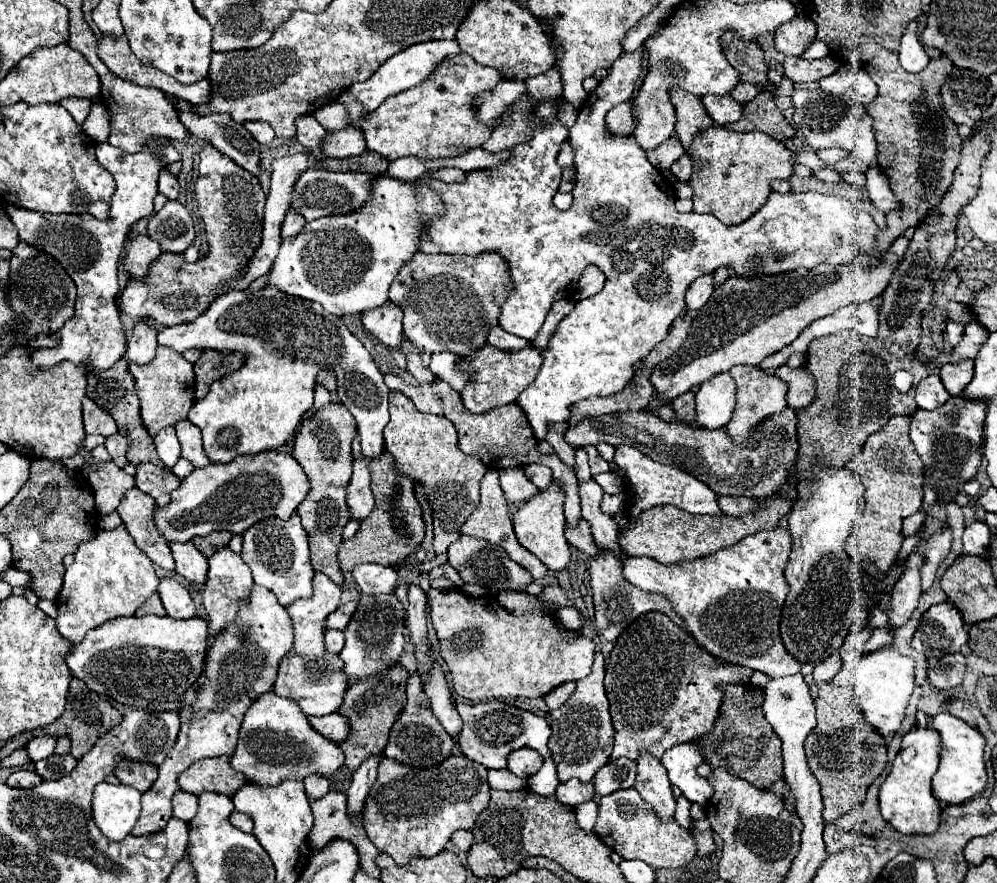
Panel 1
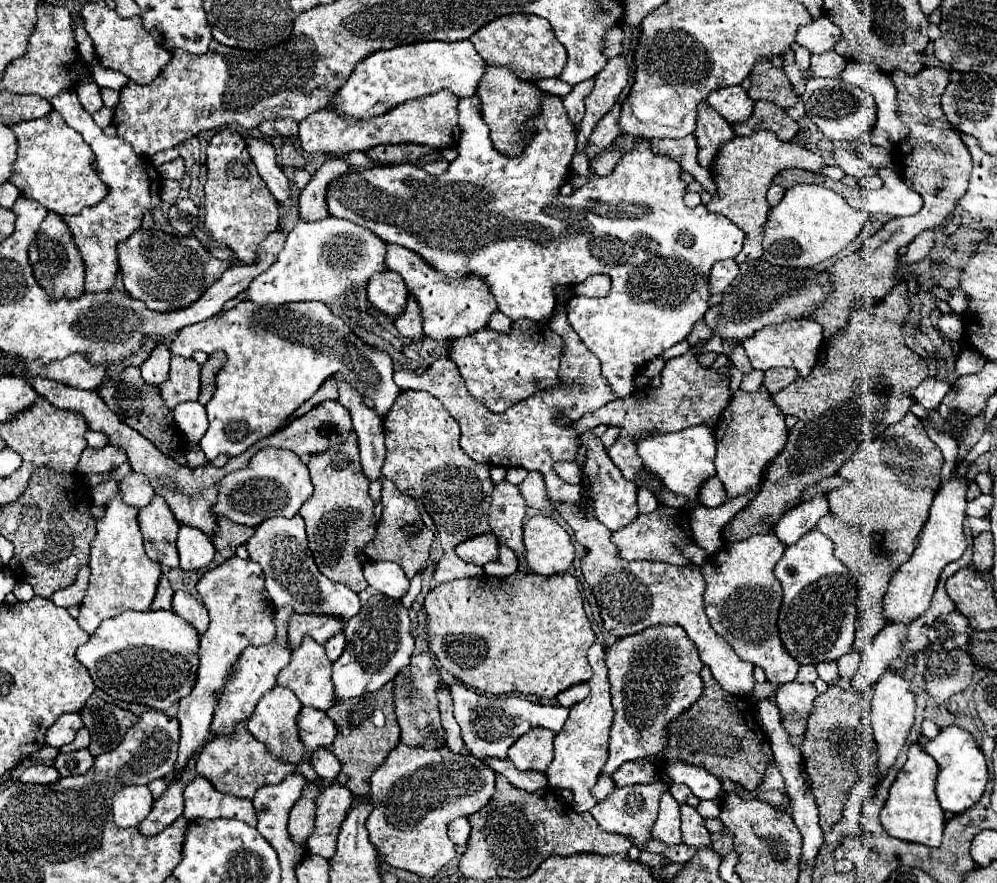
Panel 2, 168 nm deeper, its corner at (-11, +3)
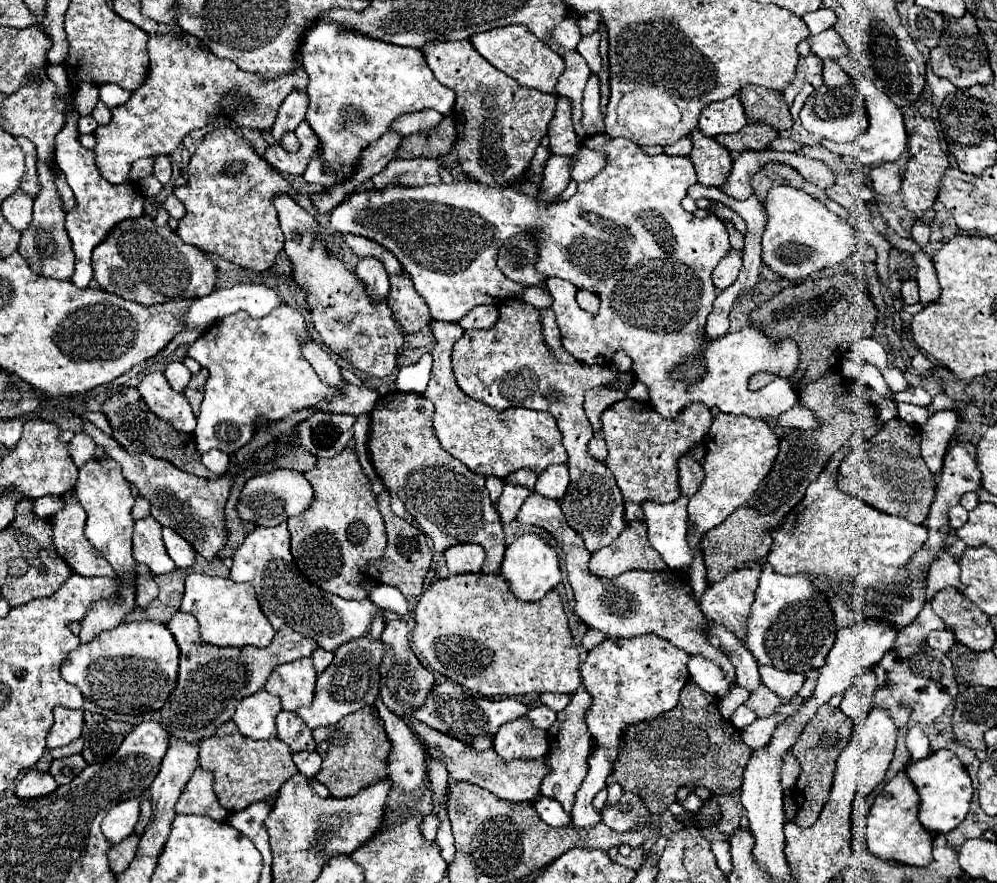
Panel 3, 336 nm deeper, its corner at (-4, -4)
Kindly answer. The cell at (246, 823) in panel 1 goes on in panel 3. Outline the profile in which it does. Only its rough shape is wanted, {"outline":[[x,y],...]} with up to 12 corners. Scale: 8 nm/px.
{"outline":[[195,768],[175,812],[225,822],[213,774]]}

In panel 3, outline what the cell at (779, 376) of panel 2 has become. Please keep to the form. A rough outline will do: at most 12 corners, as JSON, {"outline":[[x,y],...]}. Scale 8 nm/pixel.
{"outline":[[757,372],[749,380],[751,390],[767,386],[777,376],[771,372]]}

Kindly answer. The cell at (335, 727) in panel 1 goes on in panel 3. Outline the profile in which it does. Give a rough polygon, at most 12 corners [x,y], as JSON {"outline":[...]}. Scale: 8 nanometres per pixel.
{"outline":[[279,712],[277,736],[293,752],[315,750],[311,730],[295,712]]}

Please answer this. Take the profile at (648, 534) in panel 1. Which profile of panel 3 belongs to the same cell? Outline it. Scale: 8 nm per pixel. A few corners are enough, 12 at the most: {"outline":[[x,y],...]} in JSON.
{"outline":[[629,522],[589,560],[609,580],[627,570],[665,570],[645,522]]}

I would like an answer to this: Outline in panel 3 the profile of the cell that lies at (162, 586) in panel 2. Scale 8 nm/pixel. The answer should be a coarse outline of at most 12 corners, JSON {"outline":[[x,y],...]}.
{"outline":[[135,564],[137,606],[147,608],[159,588],[145,564]]}

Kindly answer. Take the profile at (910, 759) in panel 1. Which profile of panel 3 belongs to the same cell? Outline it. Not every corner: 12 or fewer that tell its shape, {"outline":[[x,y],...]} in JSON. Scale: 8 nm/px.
{"outline":[[905,772],[867,816],[867,848],[905,866],[931,862],[931,834]]}

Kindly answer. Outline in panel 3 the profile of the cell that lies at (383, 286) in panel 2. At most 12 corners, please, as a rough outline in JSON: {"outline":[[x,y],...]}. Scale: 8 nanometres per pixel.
{"outline":[[361,258],[355,272],[371,298],[389,296],[389,276],[377,258]]}

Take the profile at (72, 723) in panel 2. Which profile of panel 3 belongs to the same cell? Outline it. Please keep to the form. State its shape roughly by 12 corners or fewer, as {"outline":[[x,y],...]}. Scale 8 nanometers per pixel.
{"outline":[[55,706],[47,748],[65,746],[81,736],[83,710]]}

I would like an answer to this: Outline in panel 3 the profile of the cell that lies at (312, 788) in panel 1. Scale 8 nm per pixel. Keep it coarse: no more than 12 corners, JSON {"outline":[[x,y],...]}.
{"outline":[[295,752],[299,772],[313,778],[321,768],[317,752]]}

